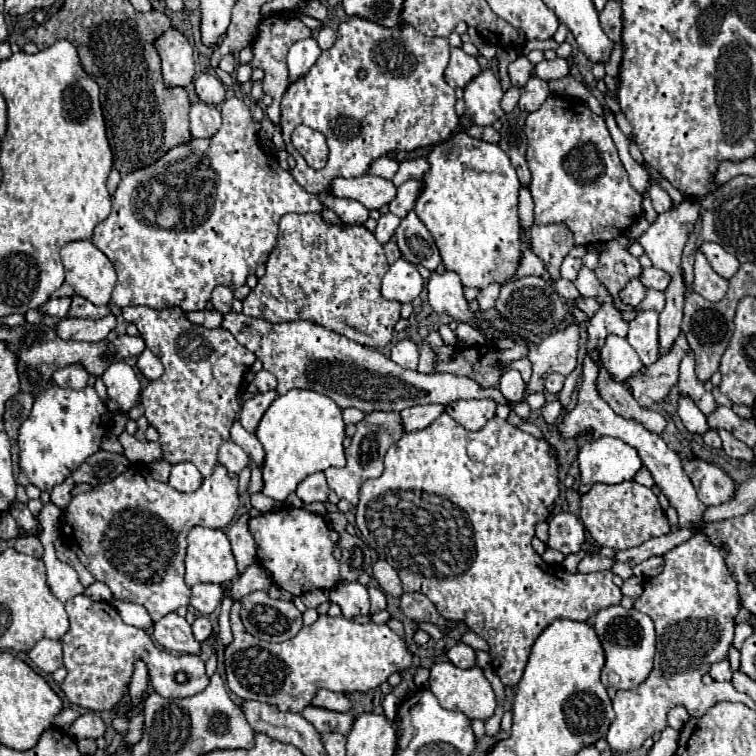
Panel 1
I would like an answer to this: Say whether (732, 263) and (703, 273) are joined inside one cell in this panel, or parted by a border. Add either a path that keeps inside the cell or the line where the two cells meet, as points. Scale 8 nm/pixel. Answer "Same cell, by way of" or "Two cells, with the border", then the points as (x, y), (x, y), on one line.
Two cells, with the border (700, 250), (708, 259), (712, 269), (720, 277), (728, 281)

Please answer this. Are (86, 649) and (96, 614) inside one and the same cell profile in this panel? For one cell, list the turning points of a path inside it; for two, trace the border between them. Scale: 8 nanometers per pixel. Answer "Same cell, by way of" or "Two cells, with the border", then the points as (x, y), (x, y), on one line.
Same cell, by way of (93, 639)

